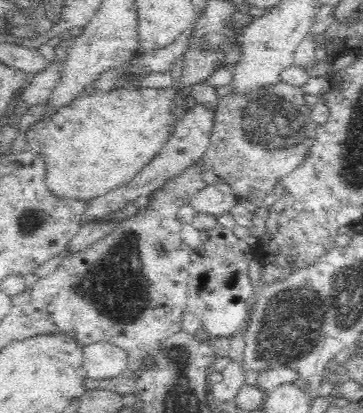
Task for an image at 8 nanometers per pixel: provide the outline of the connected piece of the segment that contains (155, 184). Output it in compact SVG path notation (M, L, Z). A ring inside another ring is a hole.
M197 103L194 107L187 108L177 121L176 129L174 129L166 145L154 156L154 159L136 175L131 183L91 199L88 213L83 218L84 221L102 219L111 212L126 207L130 201L136 201L138 197L152 196L154 191L160 190L167 182L184 173L192 163L201 161L210 143L214 119L216 119L215 109L210 108L208 104Z

